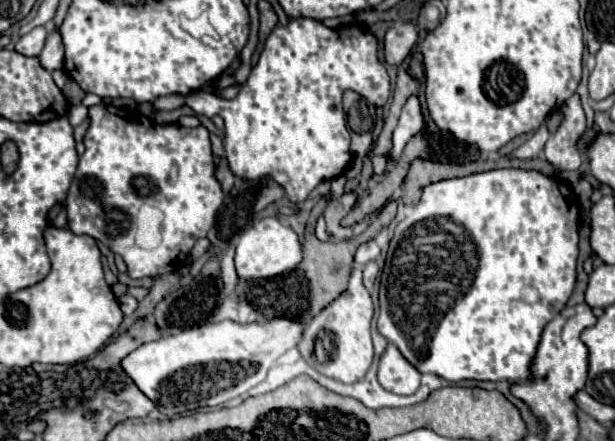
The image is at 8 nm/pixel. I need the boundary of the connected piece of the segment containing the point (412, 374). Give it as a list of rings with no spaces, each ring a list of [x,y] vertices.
[[[390,343],[380,359],[378,381],[384,389],[398,395],[412,395],[420,387],[420,373]]]

